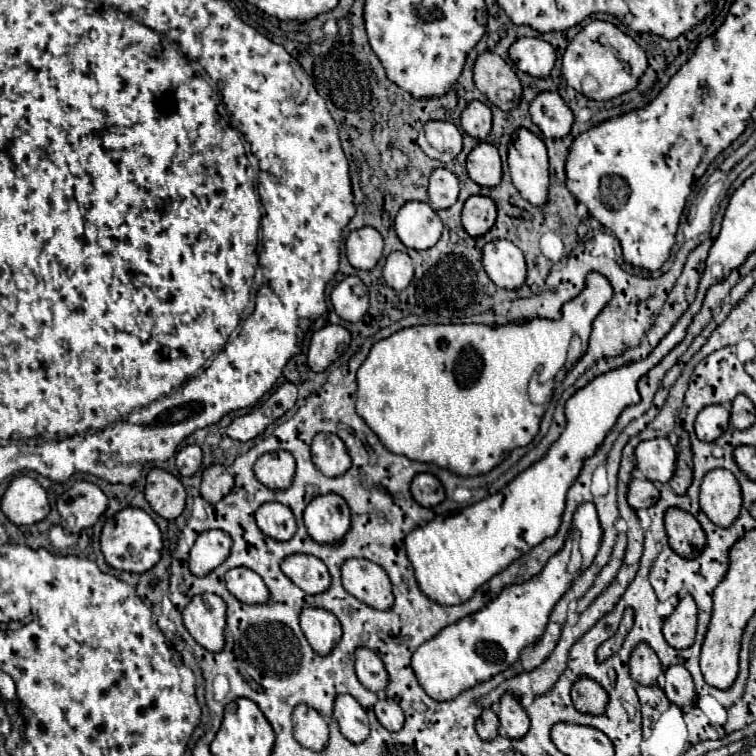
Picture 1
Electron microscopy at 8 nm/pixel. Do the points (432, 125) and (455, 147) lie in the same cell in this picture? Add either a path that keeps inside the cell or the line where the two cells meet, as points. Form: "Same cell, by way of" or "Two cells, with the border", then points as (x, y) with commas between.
Same cell, by way of (445, 131)

